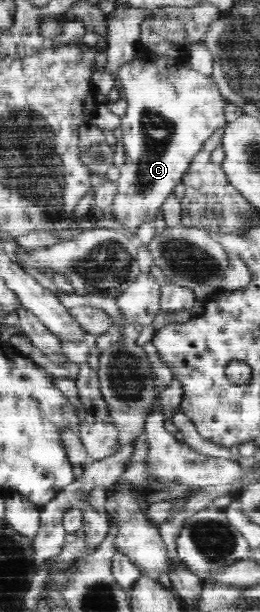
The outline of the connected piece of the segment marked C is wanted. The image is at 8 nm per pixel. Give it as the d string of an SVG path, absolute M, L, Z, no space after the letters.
M139 52L137 57L124 63L115 73L121 95L126 99L126 112L120 119L123 131L123 149L127 159L120 167L121 175L115 182L118 186L117 197L113 203L113 215L127 229L135 231L141 223L153 224L159 209L174 193L174 186L182 182L182 178L191 166L197 153L201 151L205 141L217 129L225 128L225 106L227 102L218 92L211 76L196 72L189 66L188 54L179 56L157 56L151 52Z

